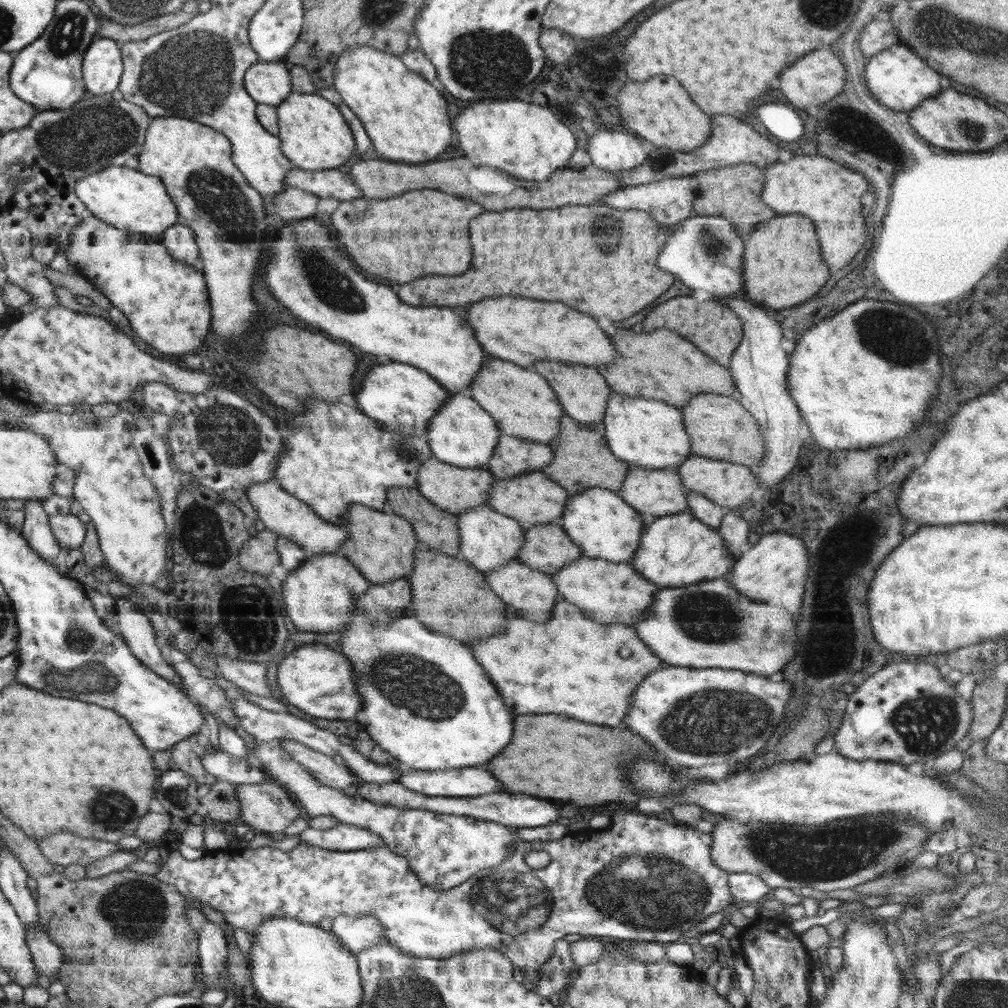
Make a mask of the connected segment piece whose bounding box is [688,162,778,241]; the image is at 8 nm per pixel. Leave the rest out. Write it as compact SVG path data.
M741 162L716 170L702 170L688 177L697 184L699 194L693 204L695 214L730 219L737 227L737 233L743 241L757 229L760 223L778 214L761 199L765 174L763 169L753 164Z

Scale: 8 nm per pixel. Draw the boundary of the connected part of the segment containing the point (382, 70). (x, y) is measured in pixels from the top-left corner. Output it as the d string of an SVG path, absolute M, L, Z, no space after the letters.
M355 44L339 56L332 72L336 92L362 120L372 146L384 160L420 164L448 148L452 130L444 96L423 76L408 70L401 57Z

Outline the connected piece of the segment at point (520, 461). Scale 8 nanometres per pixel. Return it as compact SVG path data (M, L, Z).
M500 433L495 451L490 457L487 468L495 478L514 478L519 474L542 471L554 460L554 457L549 445Z

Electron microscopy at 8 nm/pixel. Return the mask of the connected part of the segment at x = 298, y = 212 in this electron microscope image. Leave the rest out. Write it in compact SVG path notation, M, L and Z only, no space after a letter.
M286 186L273 198L266 199L272 203L276 214L280 214L287 222L313 217L318 206L318 197L314 193L306 192L298 187Z

